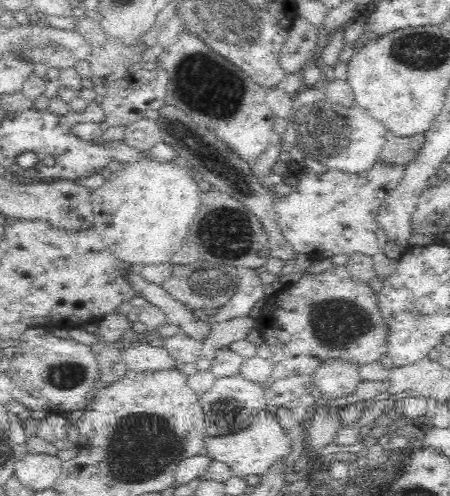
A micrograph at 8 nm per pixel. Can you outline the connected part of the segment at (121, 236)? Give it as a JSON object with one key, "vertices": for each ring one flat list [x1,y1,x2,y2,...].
{"vertices":[[139,158,132,162,121,162,119,169,106,172,105,181,96,189,90,190,94,230,123,263,132,264,135,268,145,264,161,264,179,251,188,227,191,227,199,207,203,207,203,195,212,190,209,182,193,179,185,169,187,166,177,160,159,162]]}

